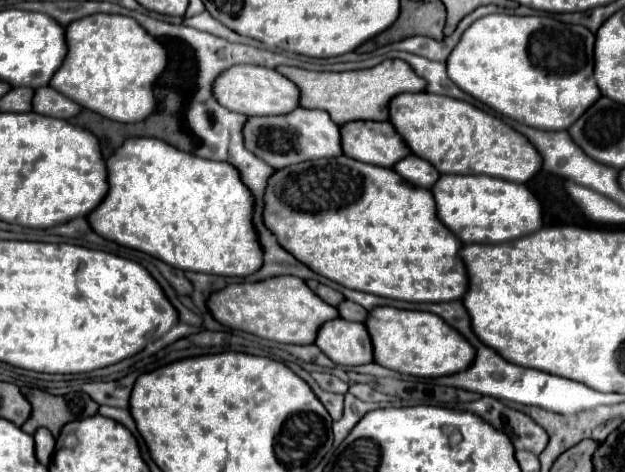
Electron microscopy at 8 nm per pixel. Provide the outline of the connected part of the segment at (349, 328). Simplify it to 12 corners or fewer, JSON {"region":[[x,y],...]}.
{"region":[[325,321],[315,345],[337,365],[373,361],[363,323]]}

